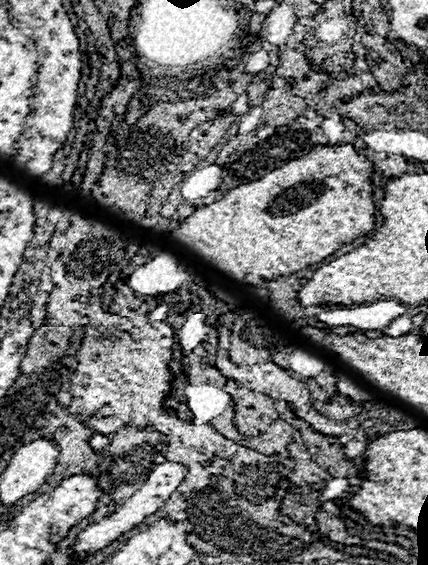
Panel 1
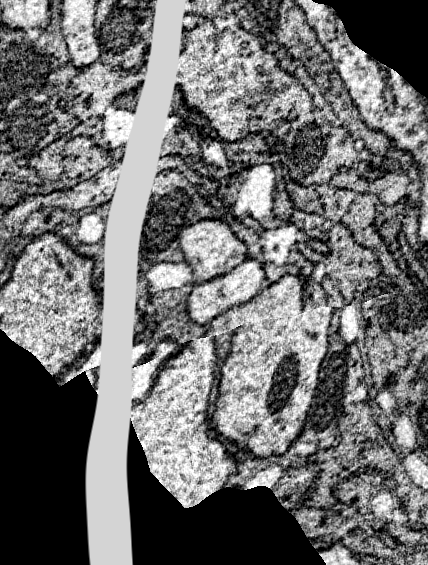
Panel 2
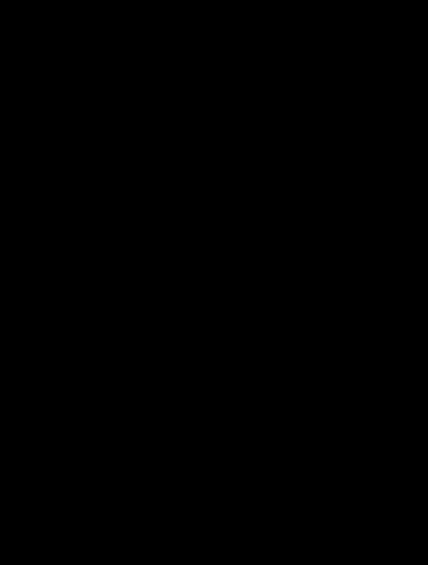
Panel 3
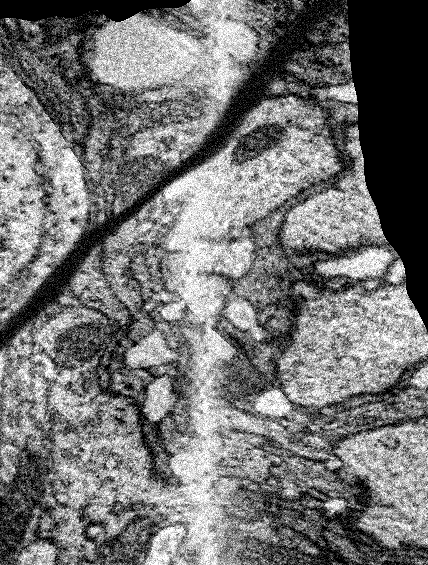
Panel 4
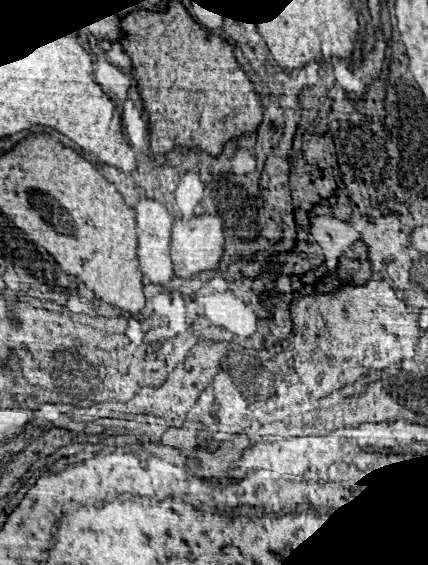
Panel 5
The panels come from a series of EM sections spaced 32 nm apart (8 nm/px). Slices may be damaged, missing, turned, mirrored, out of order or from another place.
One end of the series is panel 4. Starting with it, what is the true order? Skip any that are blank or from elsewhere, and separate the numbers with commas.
4, 1, 2, 5

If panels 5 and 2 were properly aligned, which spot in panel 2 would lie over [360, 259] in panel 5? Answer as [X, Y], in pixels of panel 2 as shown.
[132, 94]

